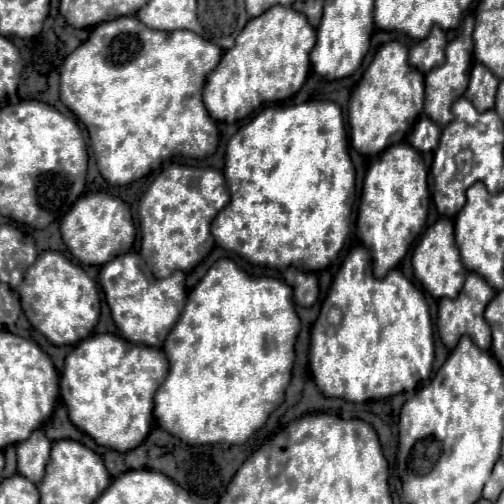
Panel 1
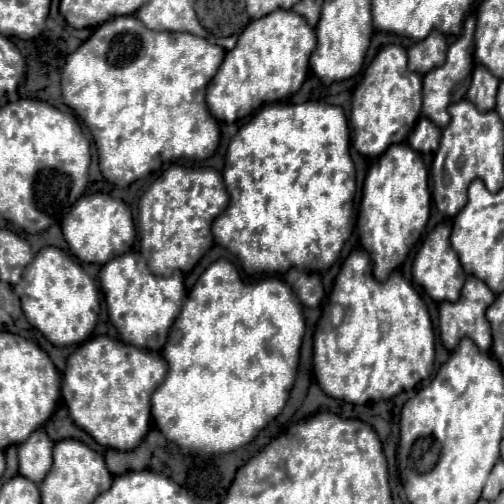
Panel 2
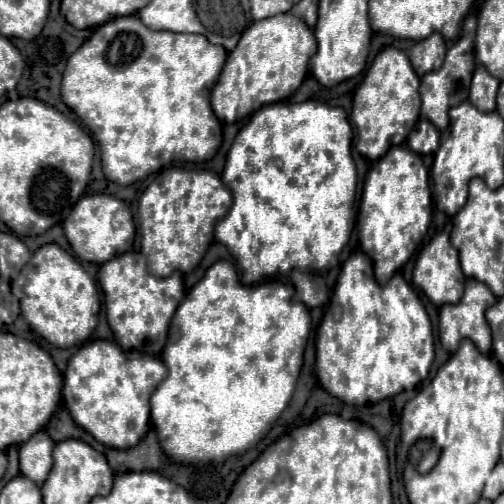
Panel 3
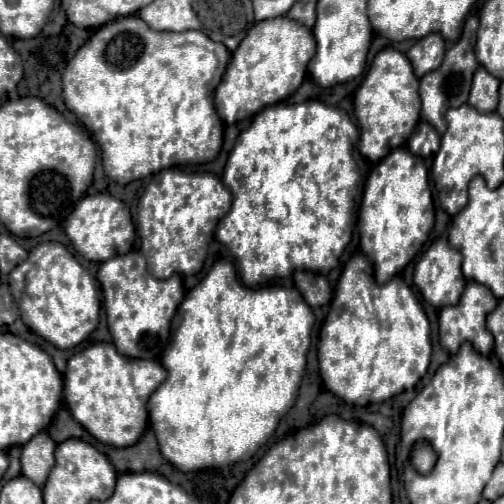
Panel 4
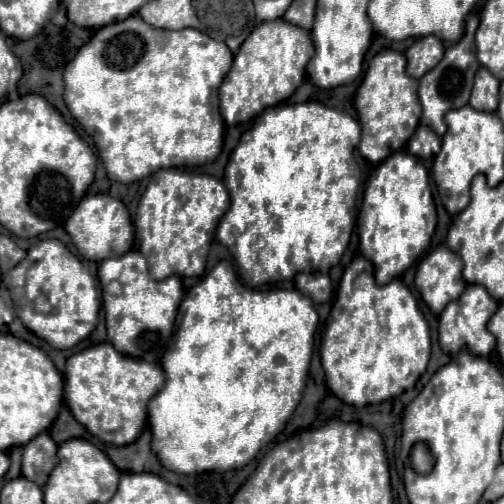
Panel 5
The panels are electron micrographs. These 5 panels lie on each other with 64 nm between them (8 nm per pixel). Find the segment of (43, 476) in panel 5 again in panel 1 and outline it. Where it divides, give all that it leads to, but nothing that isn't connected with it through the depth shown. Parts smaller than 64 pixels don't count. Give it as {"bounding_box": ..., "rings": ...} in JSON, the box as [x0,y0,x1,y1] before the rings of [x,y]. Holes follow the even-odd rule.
{"bounding_box":[18,428,52,484],"rings":[[[38,428],[32,436],[18,444],[18,472],[38,484],[46,472],[46,464],[50,458],[52,442]]]}

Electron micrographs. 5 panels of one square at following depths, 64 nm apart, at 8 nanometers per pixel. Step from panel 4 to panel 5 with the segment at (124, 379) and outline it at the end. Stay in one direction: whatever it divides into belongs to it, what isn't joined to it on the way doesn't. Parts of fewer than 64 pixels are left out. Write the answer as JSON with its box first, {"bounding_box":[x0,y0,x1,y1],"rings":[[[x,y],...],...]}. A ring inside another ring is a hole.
{"bounding_box":[64,342,164,446],"rings":[[[108,342],[72,354],[66,360],[64,376],[64,396],[74,418],[90,434],[114,446],[132,444],[138,438],[146,422],[146,404],[164,386],[164,370],[158,364],[126,356]]]}

